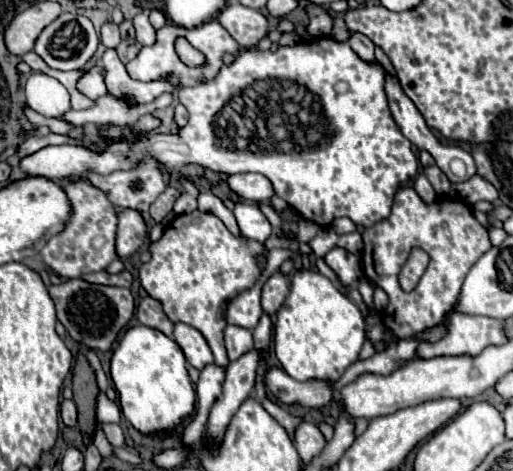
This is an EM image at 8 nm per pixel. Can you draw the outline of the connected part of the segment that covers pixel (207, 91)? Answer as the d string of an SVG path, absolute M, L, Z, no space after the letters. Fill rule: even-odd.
M314 38L312 42L298 42L294 46L288 46L288 48L278 48L276 52L260 52L260 50L240 50L240 54L236 54L236 60L234 64L230 66L222 66L220 74L212 80L212 82L206 82L206 84L200 84L200 86L194 86L194 88L182 88L178 92L178 100L188 108L188 124L184 128L180 128L178 134L150 134L150 136L142 136L134 142L126 142L126 140L118 140L114 144L108 144L102 152L96 152L92 148L86 148L86 146L70 146L70 144L64 144L64 146L44 146L40 148L38 152L34 154L28 154L24 158L20 158L20 170L26 172L26 174L32 174L32 176L50 176L50 180L70 180L70 178L84 178L88 172L96 172L96 174L110 174L114 170L132 170L136 168L146 156L154 158L158 162L158 166L166 166L166 170L174 172L186 164L198 164L202 168L208 168L212 172L224 172L224 174L238 174L238 172L258 172L258 174L264 174L270 182L272 182L272 188L274 188L274 194L282 196L294 210L298 210L306 220L312 220L320 226L328 226L334 218L340 218L340 216L348 216L354 224L358 226L374 226L376 222L382 222L390 216L390 208L392 208L392 202L394 202L394 194L398 190L400 184L404 184L406 180L414 178L418 174L418 160L416 156L412 154L410 150L410 140L402 136L398 124L394 122L394 118L390 116L390 110L388 110L388 100L386 100L386 92L382 88L384 84L384 70L376 64L366 64L364 60L358 60L358 56L354 56L354 50L346 44L346 42L338 42L334 38ZM270 92L278 96L278 100L272 104L270 102Z

